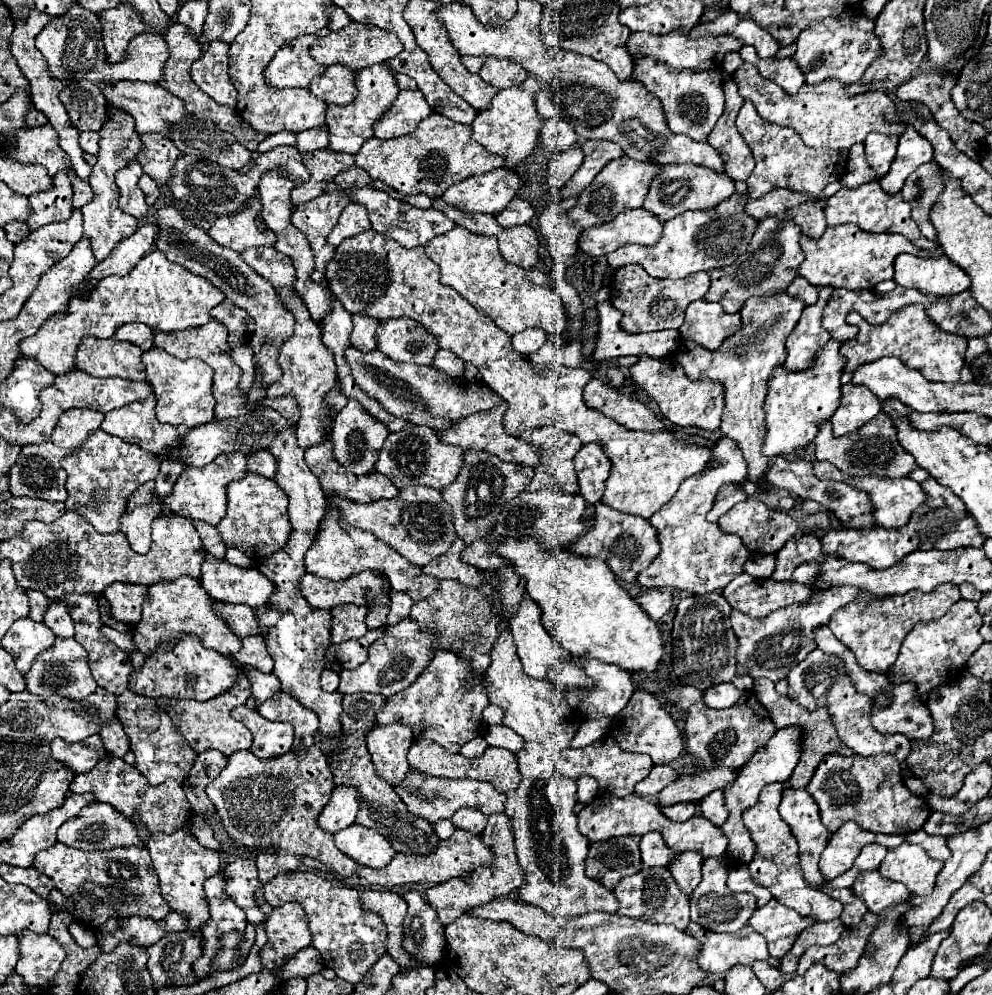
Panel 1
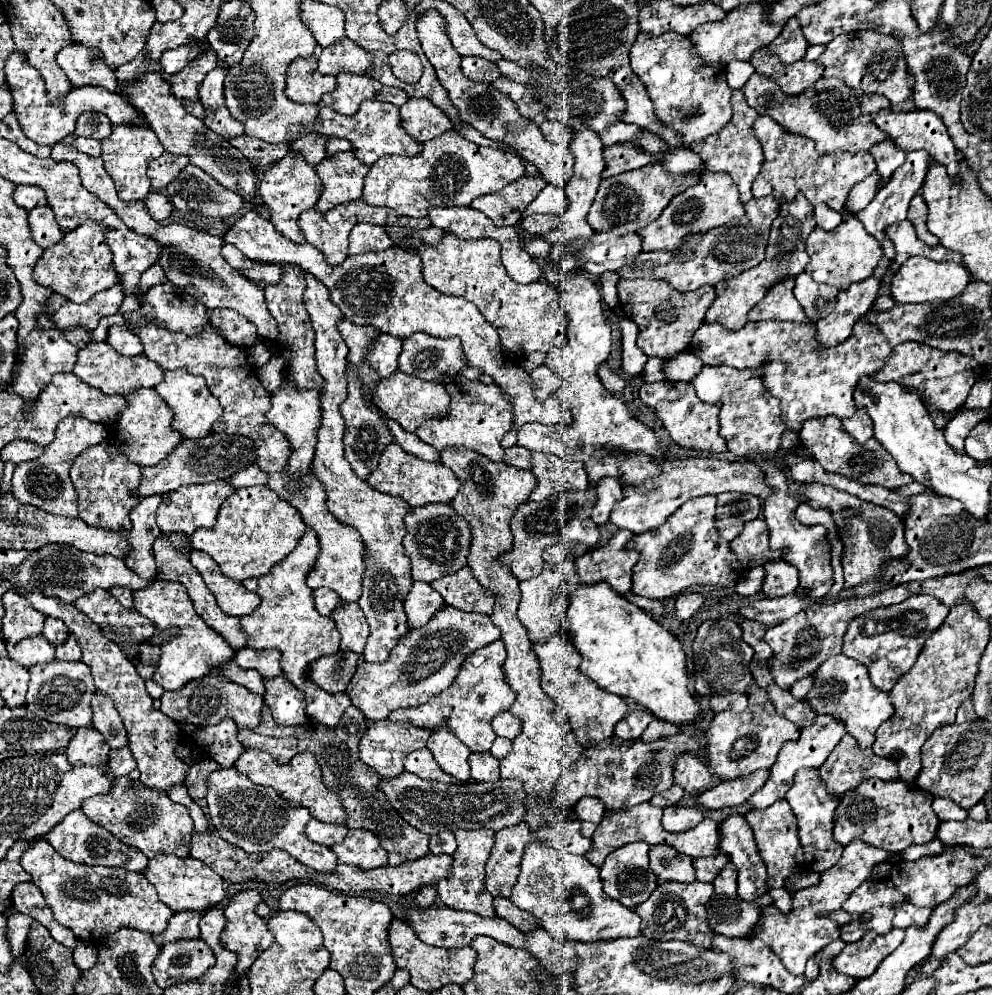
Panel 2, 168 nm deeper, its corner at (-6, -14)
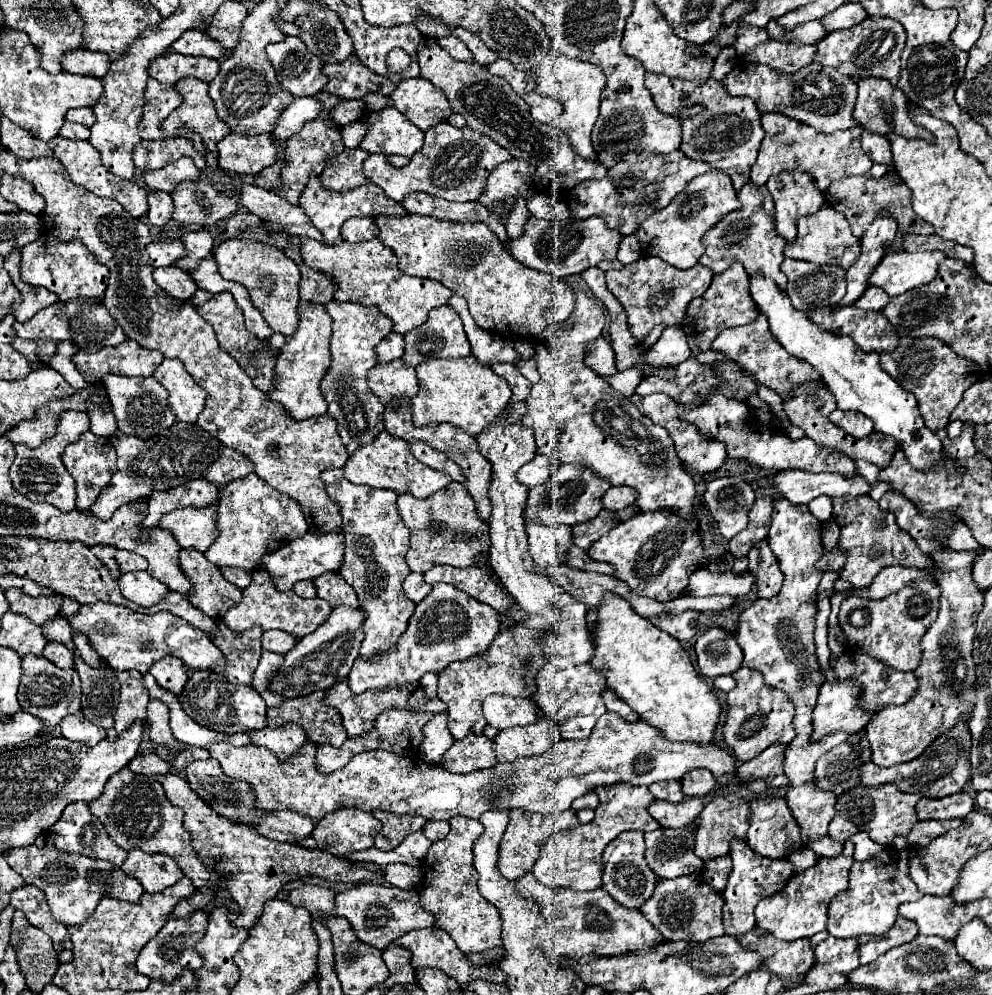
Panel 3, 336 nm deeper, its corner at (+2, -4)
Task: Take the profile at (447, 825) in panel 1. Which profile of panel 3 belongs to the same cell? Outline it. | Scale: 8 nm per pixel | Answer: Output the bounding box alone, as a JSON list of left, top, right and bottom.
[424,822,450,842]

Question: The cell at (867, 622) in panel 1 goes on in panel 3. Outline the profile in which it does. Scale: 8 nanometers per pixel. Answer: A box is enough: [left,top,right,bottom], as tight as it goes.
[838,580,940,672]

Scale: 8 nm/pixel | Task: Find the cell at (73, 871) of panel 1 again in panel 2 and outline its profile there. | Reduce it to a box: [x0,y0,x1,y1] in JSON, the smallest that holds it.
[20,838,174,942]

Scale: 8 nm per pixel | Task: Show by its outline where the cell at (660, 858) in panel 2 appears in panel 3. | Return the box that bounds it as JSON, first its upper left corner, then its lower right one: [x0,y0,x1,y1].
[644,828,702,878]

